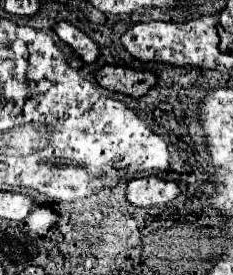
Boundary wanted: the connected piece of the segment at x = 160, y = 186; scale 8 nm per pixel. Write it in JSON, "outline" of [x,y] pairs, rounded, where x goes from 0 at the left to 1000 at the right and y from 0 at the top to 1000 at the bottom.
{"outline":[[[631,640],[554,655],[536,713],[571,749],[639,756],[665,742],[734,735],[751,713],[768,713],[768,676],[751,662],[717,662],[674,640]]]}

